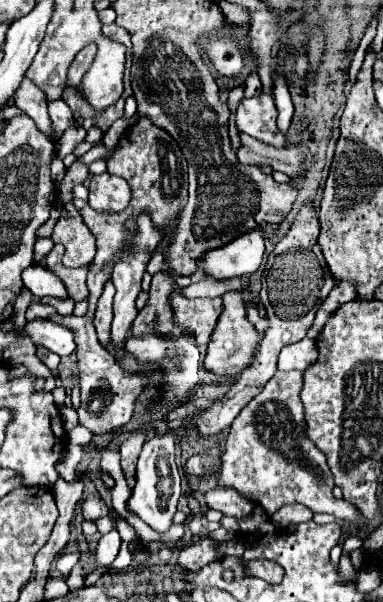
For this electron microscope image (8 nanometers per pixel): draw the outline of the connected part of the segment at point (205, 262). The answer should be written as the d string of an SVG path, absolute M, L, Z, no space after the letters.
M256 229L236 237L224 247L208 251L198 261L198 267L204 271L204 275L214 279L244 277L260 267L262 255L264 255L264 237Z

